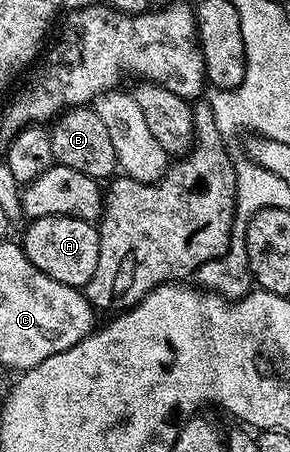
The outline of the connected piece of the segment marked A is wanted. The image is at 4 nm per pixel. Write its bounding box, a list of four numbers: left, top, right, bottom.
[20,217,100,289]

